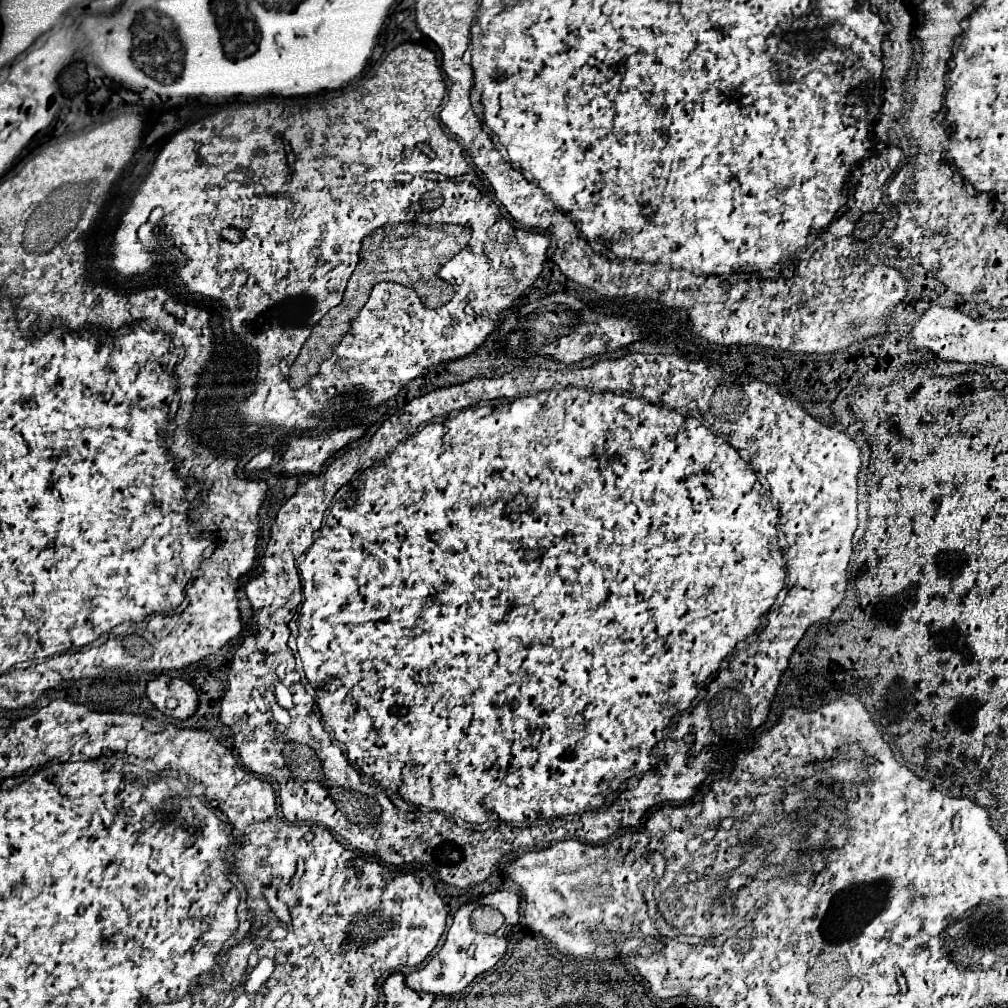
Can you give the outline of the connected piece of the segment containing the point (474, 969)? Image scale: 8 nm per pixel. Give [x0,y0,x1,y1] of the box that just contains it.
[406,893,518,995]

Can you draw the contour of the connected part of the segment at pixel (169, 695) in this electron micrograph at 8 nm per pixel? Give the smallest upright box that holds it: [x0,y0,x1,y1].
[146,673,198,719]

